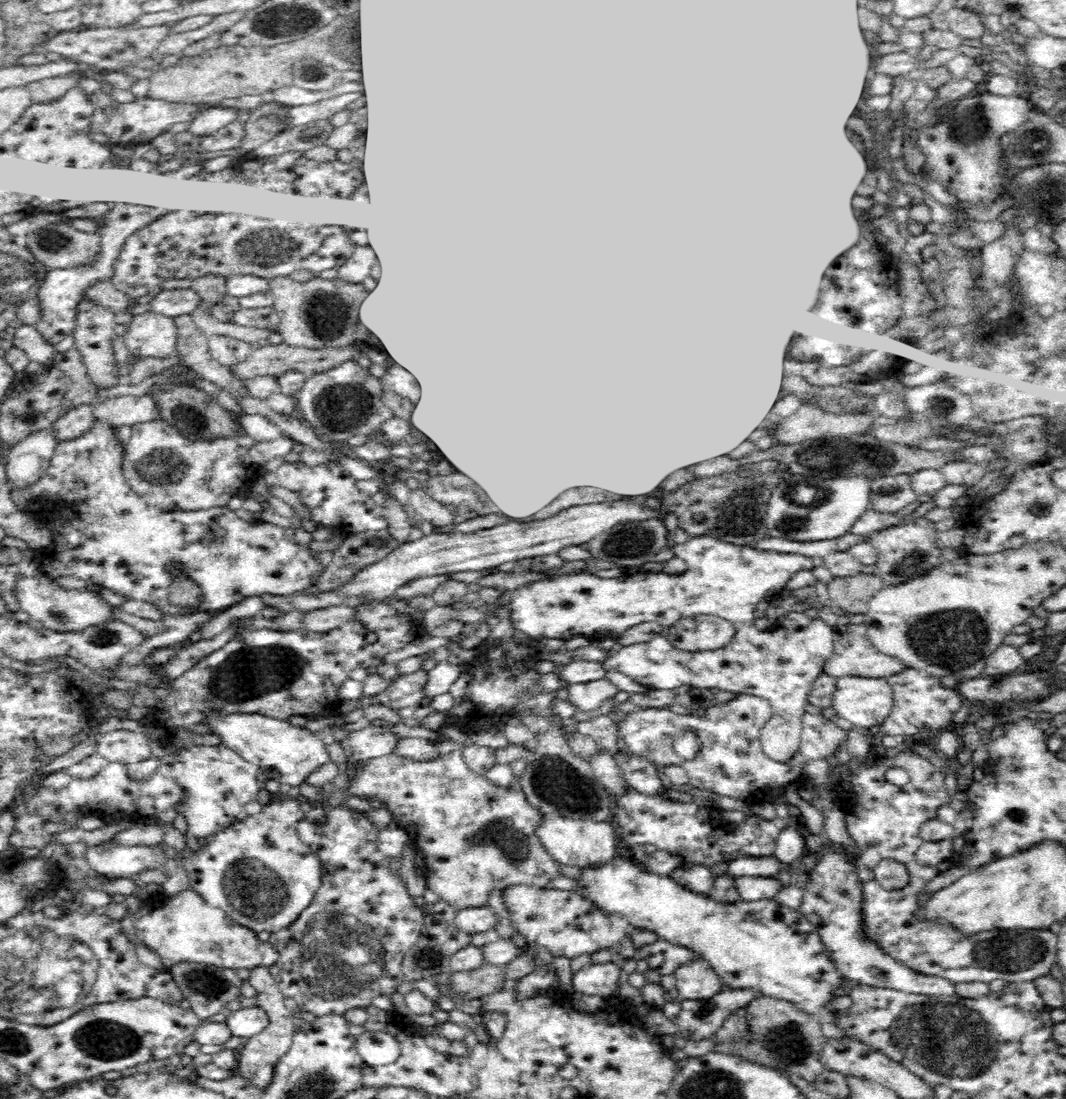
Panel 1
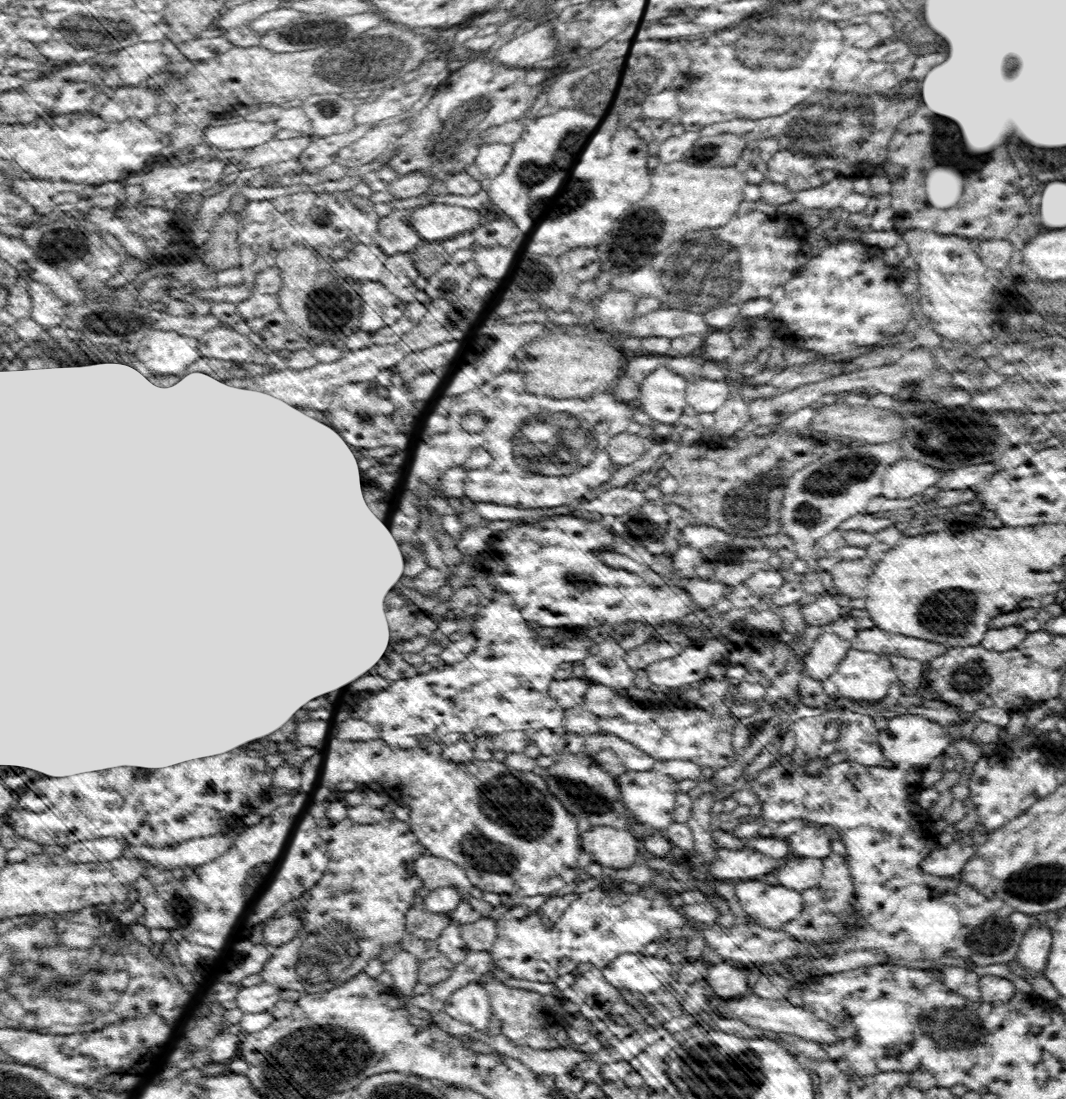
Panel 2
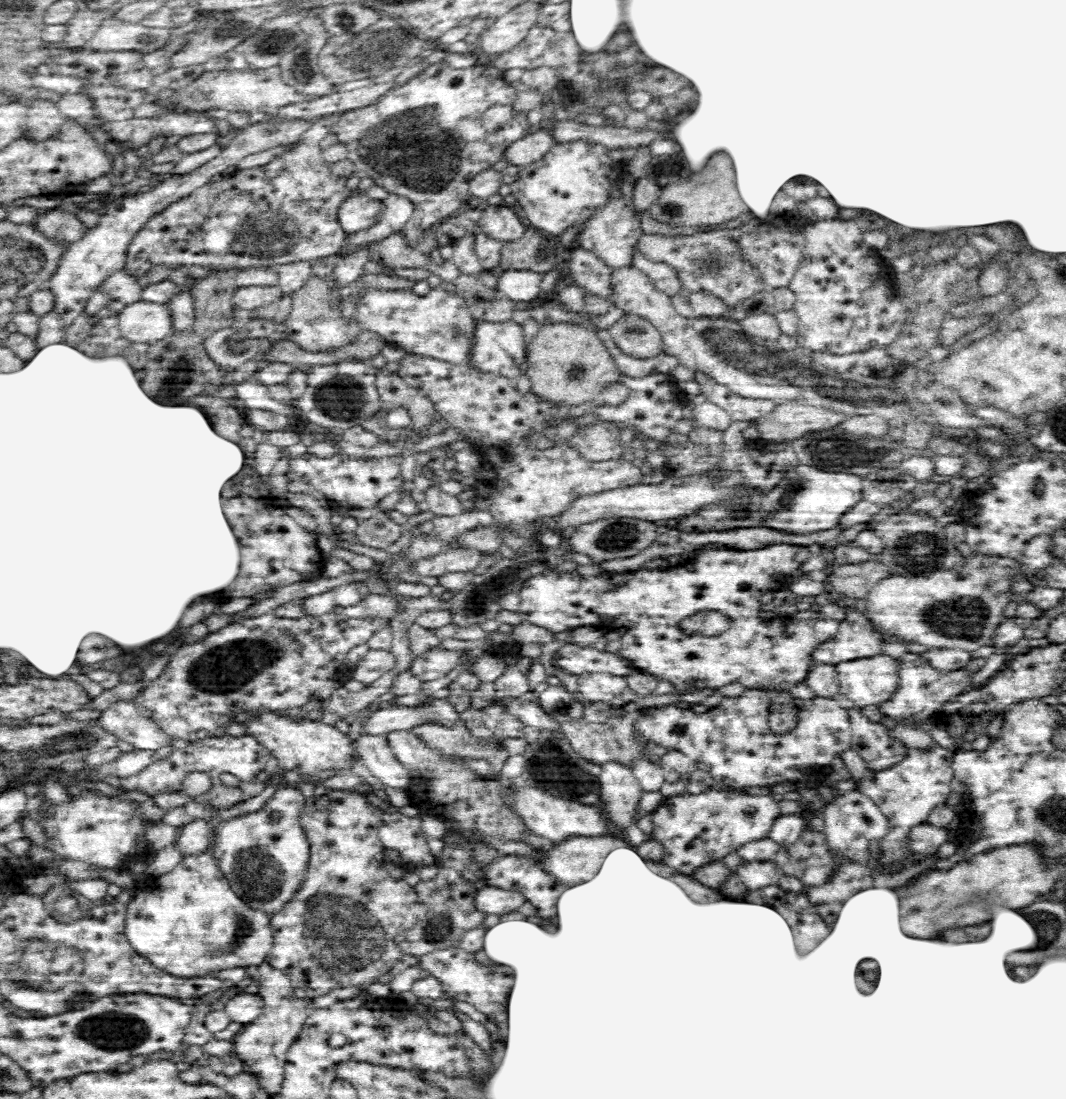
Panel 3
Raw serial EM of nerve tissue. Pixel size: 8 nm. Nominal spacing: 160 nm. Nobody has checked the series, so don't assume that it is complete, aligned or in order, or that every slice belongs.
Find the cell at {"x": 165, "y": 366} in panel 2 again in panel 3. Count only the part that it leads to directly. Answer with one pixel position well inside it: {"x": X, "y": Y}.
{"x": 144, "y": 323}

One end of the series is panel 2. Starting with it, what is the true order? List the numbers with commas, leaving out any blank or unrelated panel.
2, 1, 3

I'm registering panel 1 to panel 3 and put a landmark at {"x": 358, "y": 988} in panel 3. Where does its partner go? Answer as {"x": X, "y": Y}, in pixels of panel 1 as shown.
{"x": 355, "y": 1004}

